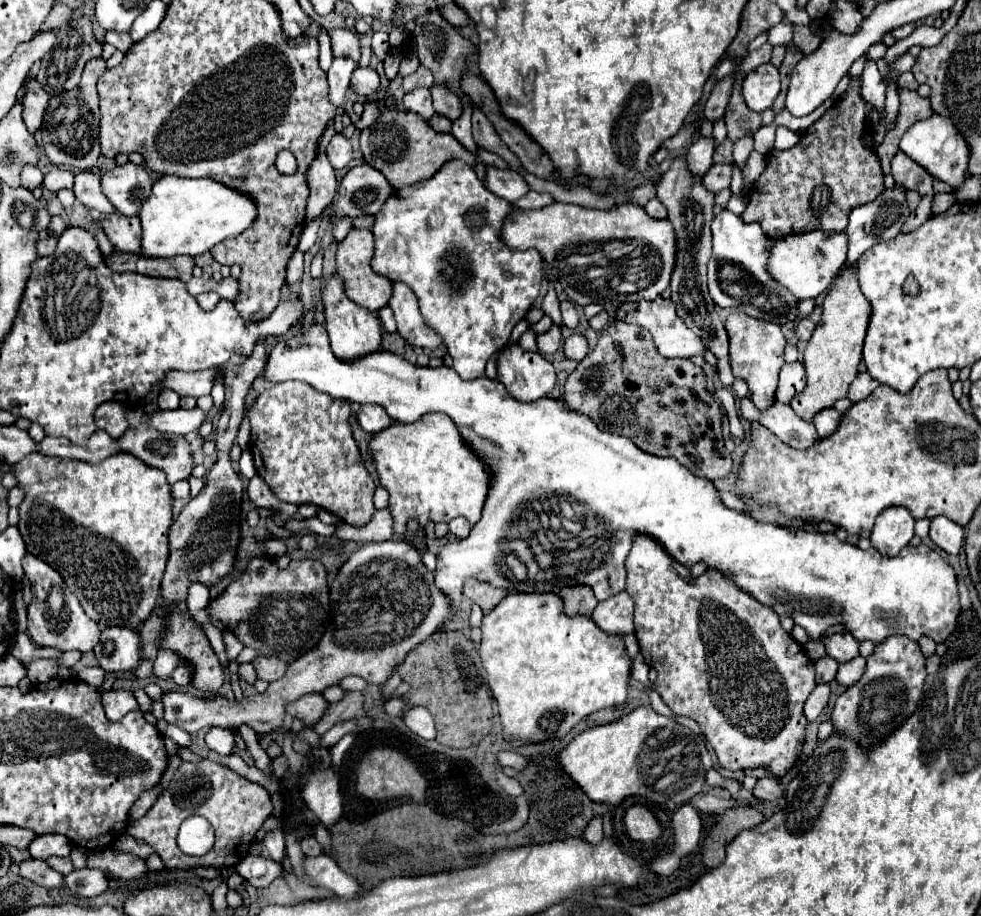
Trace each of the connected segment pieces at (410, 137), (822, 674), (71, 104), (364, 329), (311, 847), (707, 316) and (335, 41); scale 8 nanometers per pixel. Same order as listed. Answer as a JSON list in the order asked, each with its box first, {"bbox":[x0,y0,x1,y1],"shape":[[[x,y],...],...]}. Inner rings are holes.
[{"bbox":[360,101,474,189],"shape":[[[380,101],[376,103],[380,107],[380,117],[374,121],[372,127],[360,133],[360,151],[364,155],[364,161],[370,167],[378,169],[394,189],[402,189],[406,185],[430,179],[450,159],[460,159],[474,167],[474,155],[462,149],[462,145],[458,145],[454,135],[436,133],[416,113],[386,109],[384,103]]]},{"bbox":[814,657,838,683],"shape":[[[822,657],[814,663],[816,667],[816,683],[830,683],[836,677],[836,669],[838,669],[838,661],[834,661],[832,657]]]},{"bbox":[40,57,106,171],"shape":[[[94,57],[86,63],[86,69],[82,73],[82,81],[78,87],[54,95],[48,101],[44,121],[40,127],[42,133],[42,145],[48,155],[48,159],[54,165],[62,167],[74,167],[80,171],[92,169],[100,157],[100,145],[98,145],[98,123],[100,123],[100,109],[98,109],[98,91],[96,91],[96,81],[100,75],[106,71],[106,61],[104,57]]]},{"bbox":[320,275,382,361],"shape":[[[336,275],[328,277],[324,281],[320,299],[324,303],[324,315],[326,315],[326,333],[330,337],[330,345],[336,357],[342,361],[356,361],[362,355],[376,353],[382,349],[382,325],[380,319],[370,313],[368,309],[362,309],[354,301],[350,301],[342,289],[342,281],[338,281]]]},{"bbox":[300,835,322,856],"shape":[[[308,835],[300,842],[301,848],[308,856],[318,856],[322,853],[320,844],[316,841],[315,837]]]},{"bbox":[658,155,734,387],"shape":[[[680,155],[658,183],[658,199],[668,209],[668,221],[672,223],[676,233],[676,265],[670,279],[676,313],[702,339],[704,347],[716,355],[718,377],[724,387],[730,387],[734,383],[734,375],[728,363],[728,335],[716,311],[716,303],[708,293],[708,279],[706,279],[706,265],[712,255],[710,223],[714,219],[714,211],[712,211],[714,195],[704,189],[700,179],[690,175],[690,171],[686,169],[684,155]]]},{"bbox":[328,29,360,63],"shape":[[[330,29],[328,37],[332,41],[332,55],[334,57],[350,57],[356,63],[360,61],[360,43],[358,35],[348,29]]]}]

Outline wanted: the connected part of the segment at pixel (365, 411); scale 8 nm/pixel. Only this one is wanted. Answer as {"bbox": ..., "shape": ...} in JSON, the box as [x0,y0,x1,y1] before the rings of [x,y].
{"bbox":[356,405,392,433],"shape":[[[362,405],[356,413],[360,427],[366,433],[378,433],[382,429],[386,429],[388,425],[392,425],[392,419],[388,417],[388,413],[380,407],[380,405]]]}

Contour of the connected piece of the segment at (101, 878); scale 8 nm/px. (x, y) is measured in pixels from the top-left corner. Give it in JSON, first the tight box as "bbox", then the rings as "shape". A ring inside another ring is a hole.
{"bbox":[64,869,108,897],"shape":[[[76,869],[64,877],[66,887],[80,897],[98,897],[108,889],[108,879],[100,869]]]}

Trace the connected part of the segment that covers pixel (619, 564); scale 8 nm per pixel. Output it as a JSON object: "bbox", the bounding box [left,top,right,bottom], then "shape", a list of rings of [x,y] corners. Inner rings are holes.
{"bbox":[580,537,634,601],"shape":[[[612,537],[612,551],[608,553],[606,565],[590,571],[580,573],[580,583],[590,585],[594,591],[594,597],[598,601],[604,601],[616,593],[622,593],[626,587],[626,569],[624,561],[628,557],[628,551],[632,547],[634,537]]]}

